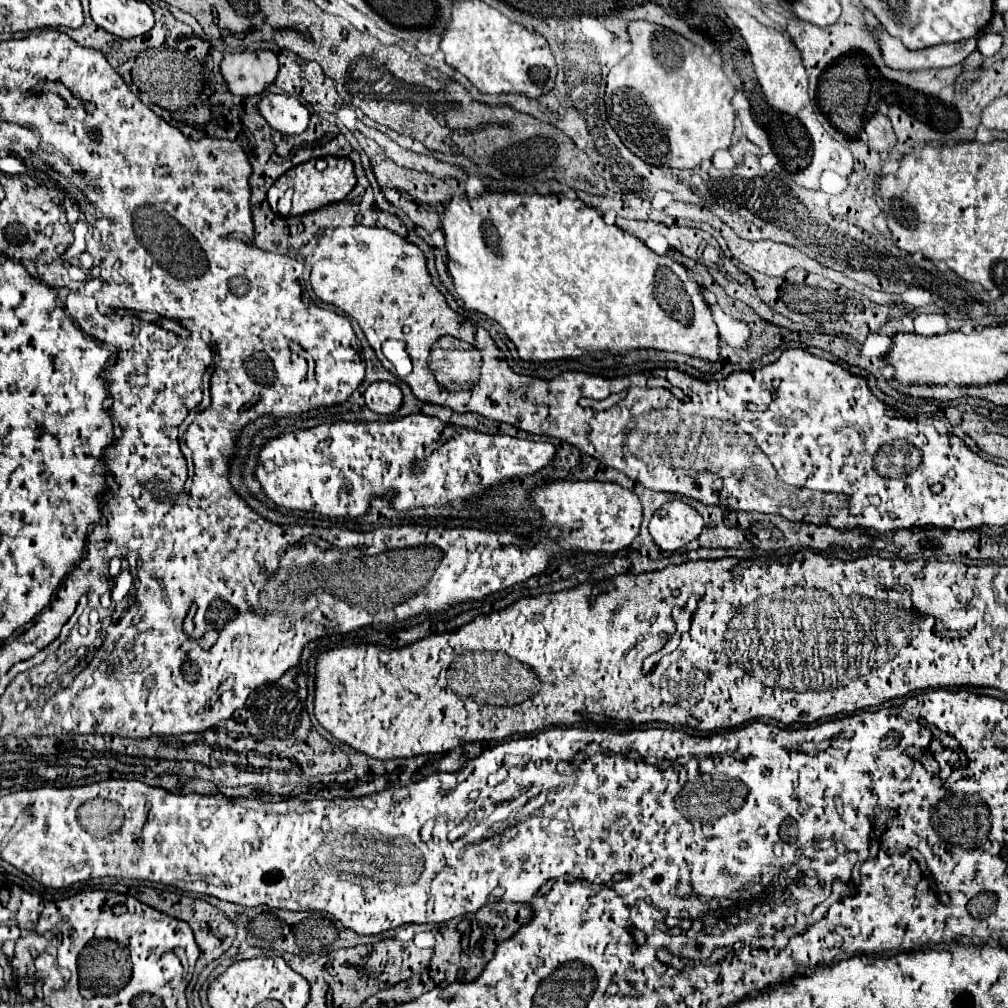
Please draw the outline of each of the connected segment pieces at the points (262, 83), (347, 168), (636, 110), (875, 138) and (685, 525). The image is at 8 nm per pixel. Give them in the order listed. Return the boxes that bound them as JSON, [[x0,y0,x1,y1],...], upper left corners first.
[[220,51,278,95],[268,155,356,215],[604,21,736,169],[864,113,896,151],[648,501,704,551]]

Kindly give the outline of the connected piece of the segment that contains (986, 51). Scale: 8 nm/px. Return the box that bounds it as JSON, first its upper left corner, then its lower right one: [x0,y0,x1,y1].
[978,35,1002,57]

